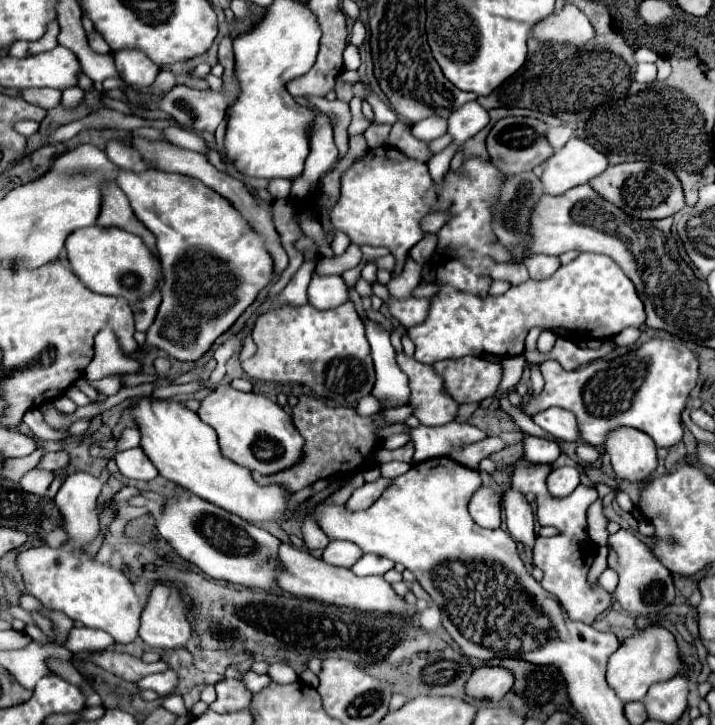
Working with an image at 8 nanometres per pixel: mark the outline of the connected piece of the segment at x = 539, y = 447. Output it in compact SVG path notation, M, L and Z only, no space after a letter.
M527 436L523 440L523 448L525 448L525 456L531 462L539 462L539 464L551 464L561 454L561 448L555 440L537 438L537 436Z

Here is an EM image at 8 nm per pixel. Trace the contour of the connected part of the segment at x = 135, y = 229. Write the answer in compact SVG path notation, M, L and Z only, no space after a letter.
M105 184L103 186L103 208L97 220L99 226L115 226L115 228L123 228L127 232L137 234L147 248L157 256L157 248L155 248L155 236L143 226L143 222L133 214L131 204L127 200L127 196L123 194L123 190L117 184Z

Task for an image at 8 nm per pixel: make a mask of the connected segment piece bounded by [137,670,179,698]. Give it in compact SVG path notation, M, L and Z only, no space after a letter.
M167 670L167 672L161 672L161 674L151 674L151 676L145 676L137 682L139 688L149 688L149 690L155 690L161 698L173 694L173 690L177 688L177 682L179 682L179 676L177 672L173 670Z

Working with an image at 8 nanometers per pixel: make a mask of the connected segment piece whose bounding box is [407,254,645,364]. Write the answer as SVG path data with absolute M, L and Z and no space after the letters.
M579 254L573 262L561 266L551 278L539 282L527 280L519 286L511 286L503 296L479 298L459 292L449 284L439 288L437 298L431 300L427 320L407 330L415 342L413 358L423 364L463 358L469 354L493 354L499 358L519 356L525 348L525 336L533 326L551 330L567 340L575 338L577 344L583 344L583 340L611 338L627 326L641 328L645 322L645 308L633 282L609 256L603 254Z

